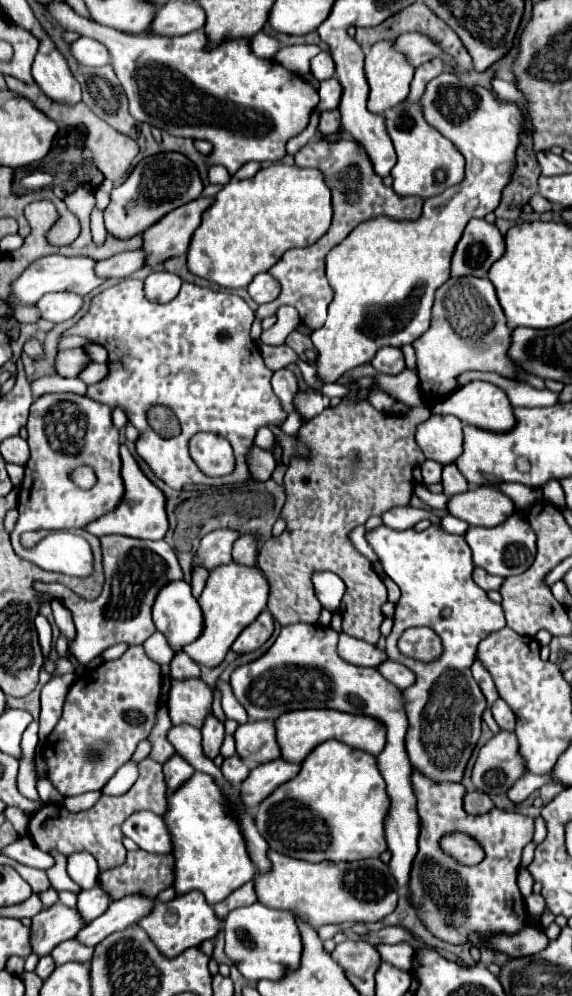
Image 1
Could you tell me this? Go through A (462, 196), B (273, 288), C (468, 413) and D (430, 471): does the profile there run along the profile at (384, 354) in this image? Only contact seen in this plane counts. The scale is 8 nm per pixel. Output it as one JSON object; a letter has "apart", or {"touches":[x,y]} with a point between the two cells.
{"A":{"touches":[382,347]},"B":"apart","C":"apart","D":"apart"}

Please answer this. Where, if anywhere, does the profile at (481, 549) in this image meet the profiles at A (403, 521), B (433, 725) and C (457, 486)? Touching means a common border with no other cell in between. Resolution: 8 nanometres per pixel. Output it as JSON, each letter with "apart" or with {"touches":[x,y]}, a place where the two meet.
{"A":"apart","B":{"touches":[470,550]},"C":"apart"}

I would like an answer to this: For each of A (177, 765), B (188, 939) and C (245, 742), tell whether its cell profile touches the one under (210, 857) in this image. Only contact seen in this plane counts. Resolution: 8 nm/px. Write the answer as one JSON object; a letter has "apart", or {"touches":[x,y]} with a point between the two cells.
{"A":{"touches":[182,783]},"B":{"touches":[200,892]},"C":"apart"}

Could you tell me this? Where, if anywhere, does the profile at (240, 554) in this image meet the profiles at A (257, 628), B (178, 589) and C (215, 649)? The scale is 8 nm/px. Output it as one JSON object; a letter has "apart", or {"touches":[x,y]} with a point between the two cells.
{"A":"apart","B":"apart","C":{"touches":[243,564]}}

